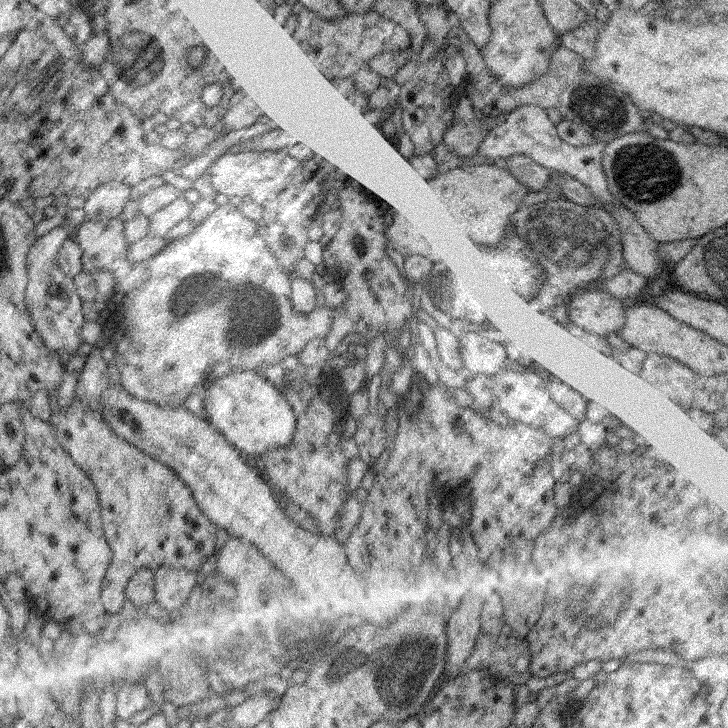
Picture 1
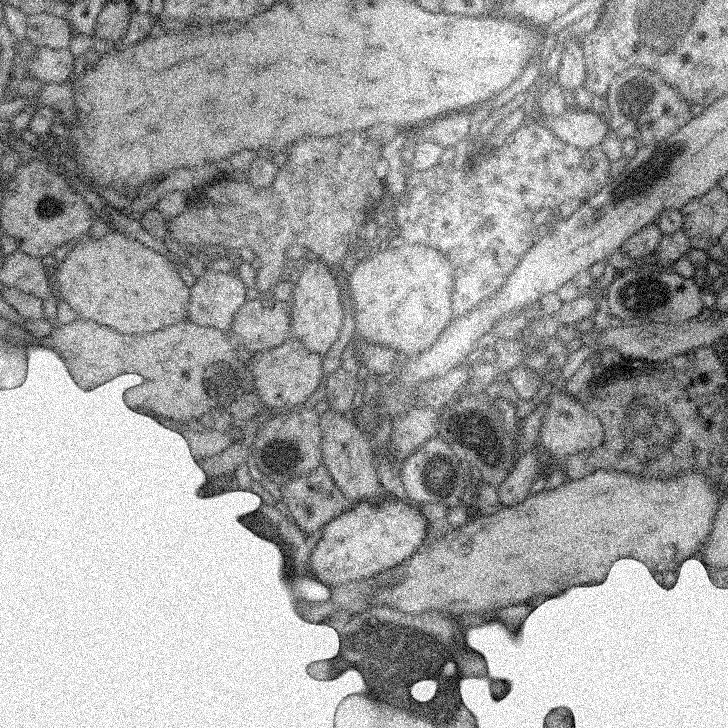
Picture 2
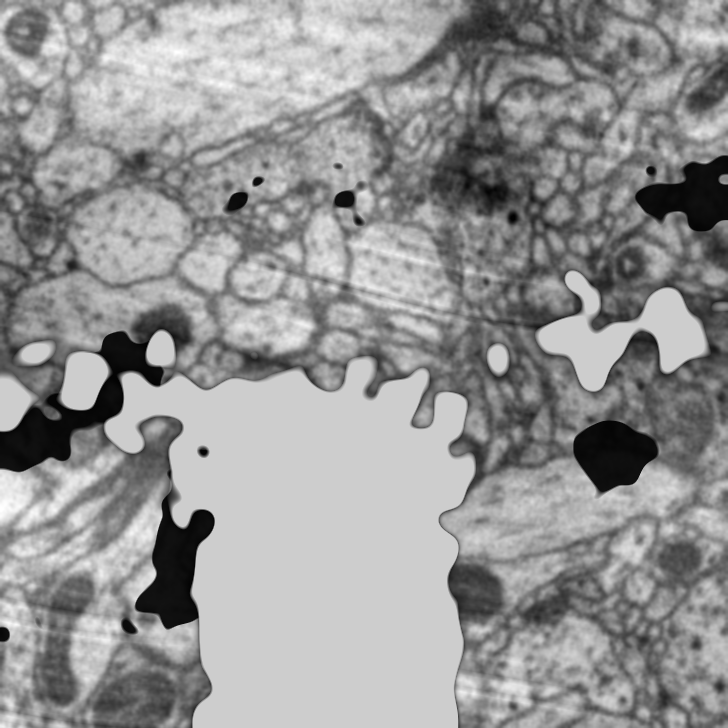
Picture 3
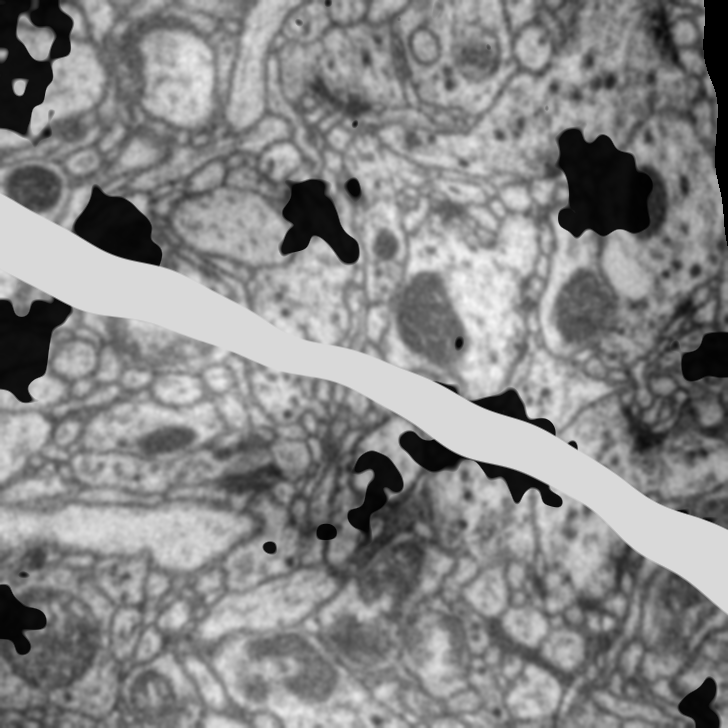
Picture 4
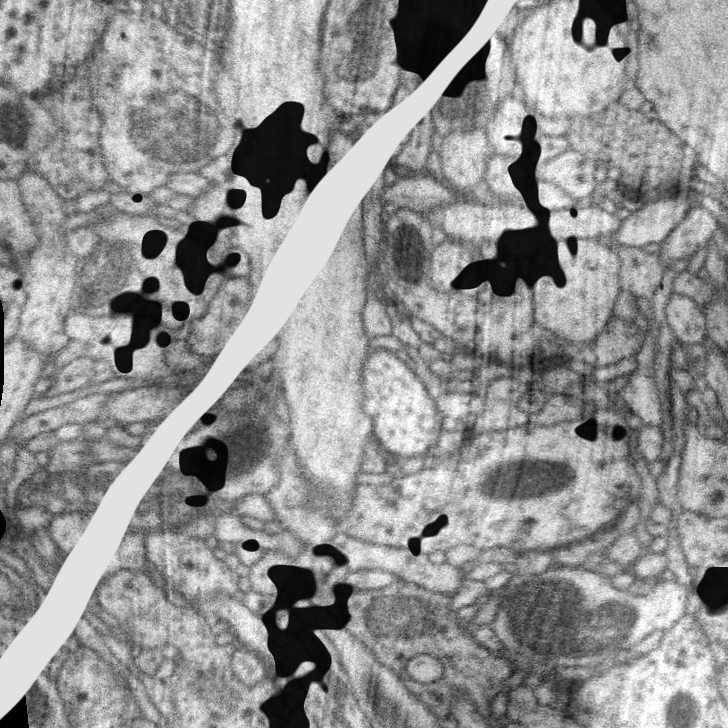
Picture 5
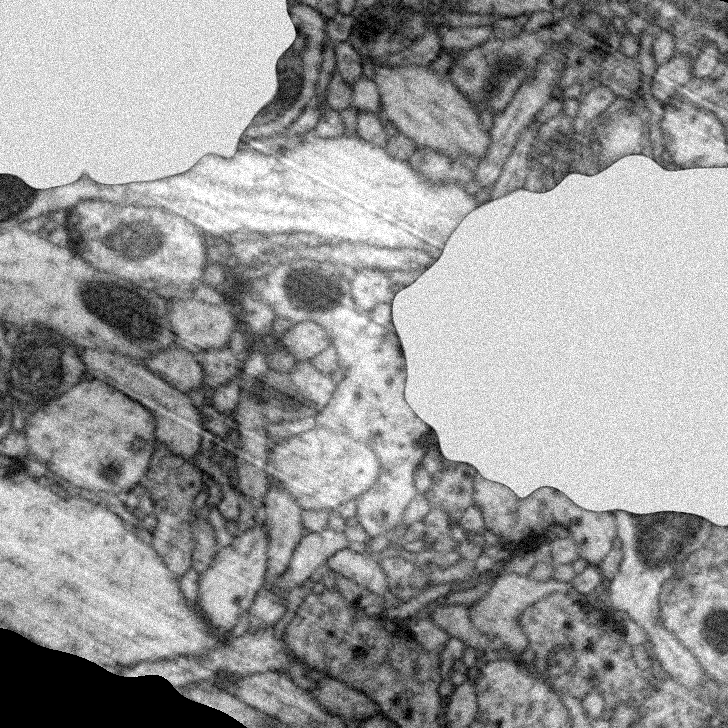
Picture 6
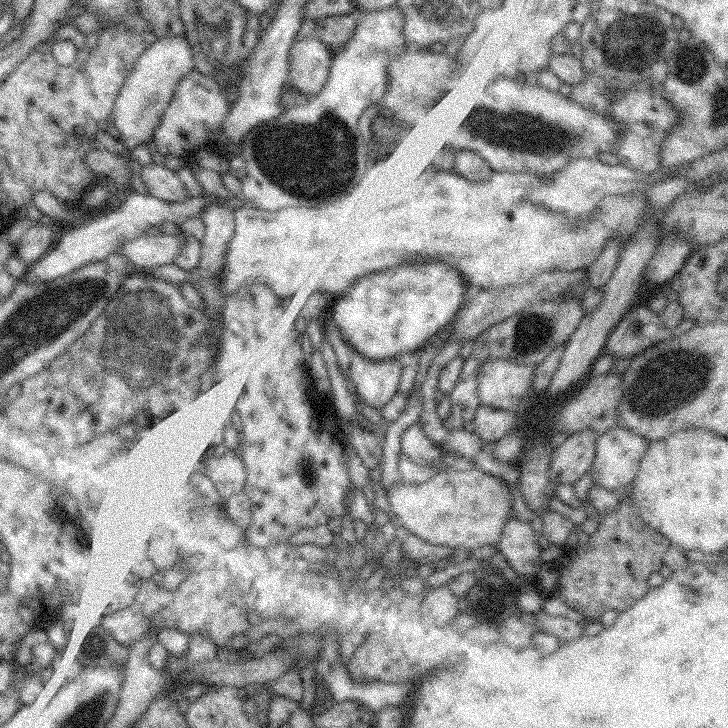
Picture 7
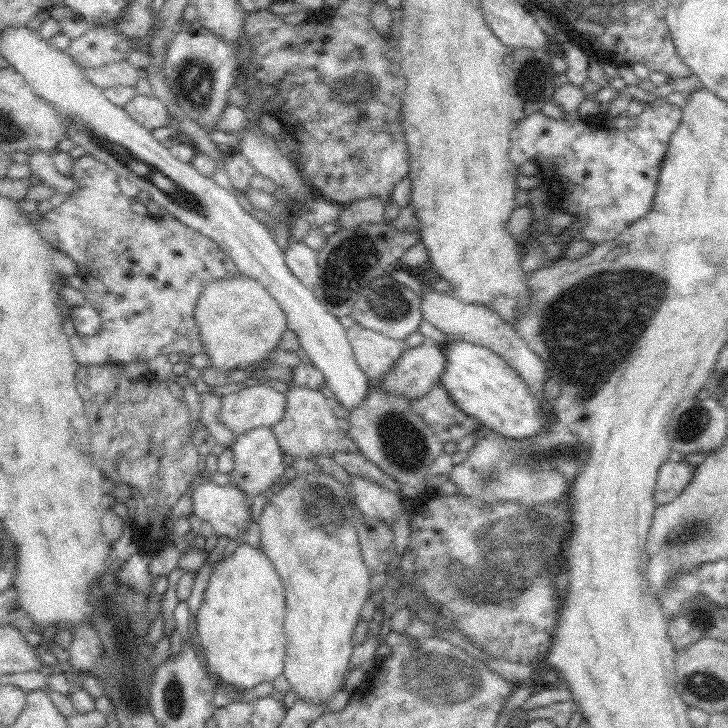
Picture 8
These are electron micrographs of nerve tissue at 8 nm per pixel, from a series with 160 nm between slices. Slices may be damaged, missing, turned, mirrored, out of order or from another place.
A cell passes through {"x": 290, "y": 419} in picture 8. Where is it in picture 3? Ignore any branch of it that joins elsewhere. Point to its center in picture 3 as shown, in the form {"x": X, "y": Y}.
{"x": 267, "y": 331}

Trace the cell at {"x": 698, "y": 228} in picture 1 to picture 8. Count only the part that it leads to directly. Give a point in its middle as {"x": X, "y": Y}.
{"x": 241, "y": 629}

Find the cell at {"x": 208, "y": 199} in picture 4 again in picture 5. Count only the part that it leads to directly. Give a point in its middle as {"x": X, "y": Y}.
{"x": 574, "y": 281}

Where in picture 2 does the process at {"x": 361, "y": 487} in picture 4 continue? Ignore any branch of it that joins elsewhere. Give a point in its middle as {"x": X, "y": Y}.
{"x": 366, "y": 542}

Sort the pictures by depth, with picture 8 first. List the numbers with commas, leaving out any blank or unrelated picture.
8, 2, 3, 7, 5, 6, 4, 1

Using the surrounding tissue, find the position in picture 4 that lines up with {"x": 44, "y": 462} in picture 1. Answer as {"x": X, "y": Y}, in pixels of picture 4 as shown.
{"x": 604, "y": 418}

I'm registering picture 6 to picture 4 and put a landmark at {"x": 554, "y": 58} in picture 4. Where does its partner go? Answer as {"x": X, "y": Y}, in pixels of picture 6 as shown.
{"x": 600, "y": 723}

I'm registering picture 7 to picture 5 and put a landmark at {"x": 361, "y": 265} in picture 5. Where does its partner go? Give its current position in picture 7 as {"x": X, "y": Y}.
{"x": 528, "y": 276}

